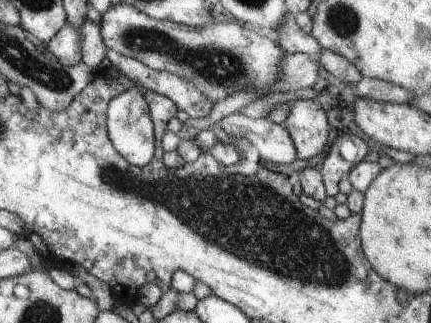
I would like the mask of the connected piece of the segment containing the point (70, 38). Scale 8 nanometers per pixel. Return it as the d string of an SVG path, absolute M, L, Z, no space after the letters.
M68 23L47 41L45 50L49 51L66 67L76 65L82 60L81 36L78 29L70 27Z

